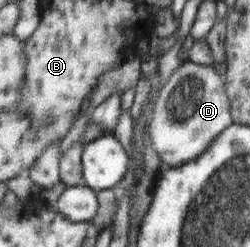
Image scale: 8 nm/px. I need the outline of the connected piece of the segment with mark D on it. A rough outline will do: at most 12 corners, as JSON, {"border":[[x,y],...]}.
{"border":[[181,63],[146,135],[162,167],[234,125],[226,73]]}

